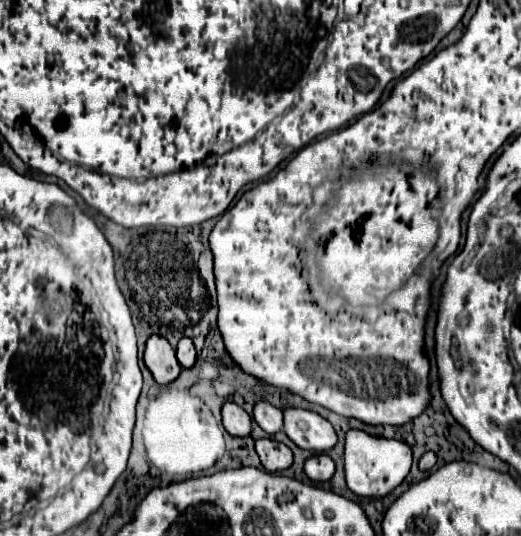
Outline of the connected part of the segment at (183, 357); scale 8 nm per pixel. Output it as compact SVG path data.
M182 338L178 342L178 348L176 348L176 358L180 362L182 368L192 368L194 362L196 362L196 350L194 350L194 344L186 338Z

